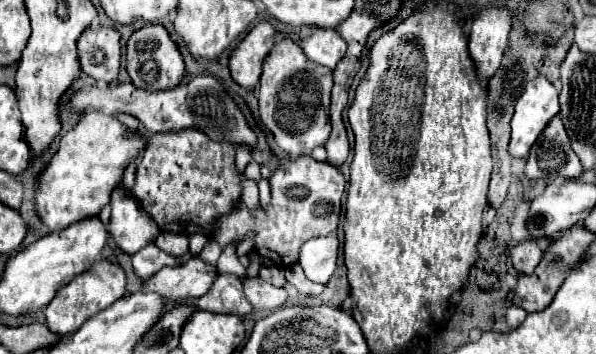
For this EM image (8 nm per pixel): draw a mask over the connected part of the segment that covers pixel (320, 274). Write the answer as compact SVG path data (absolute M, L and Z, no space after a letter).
M337 235L309 239L303 245L299 265L303 267L307 279L315 283L327 283L337 267L337 253L339 253Z

